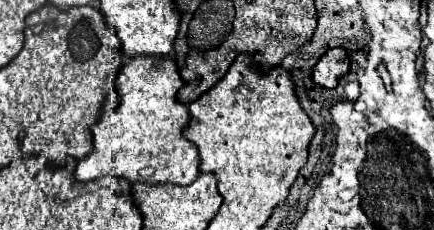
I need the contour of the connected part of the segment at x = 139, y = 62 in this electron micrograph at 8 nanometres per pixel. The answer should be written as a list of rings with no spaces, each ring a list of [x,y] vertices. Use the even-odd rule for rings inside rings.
[[[136,57],[128,61],[114,81],[116,93],[120,97],[120,103],[104,111],[100,119],[92,125],[92,153],[82,159],[74,169],[74,181],[76,183],[88,183],[94,179],[100,179],[104,175],[118,175],[122,179],[128,179],[130,183],[143,181],[150,185],[158,183],[174,183],[174,185],[192,185],[196,177],[200,175],[198,165],[200,157],[196,147],[182,137],[182,129],[188,123],[188,109],[184,105],[178,105],[176,93],[184,85],[184,81],[178,77],[178,69],[174,69],[174,59],[152,59],[152,57]]]

